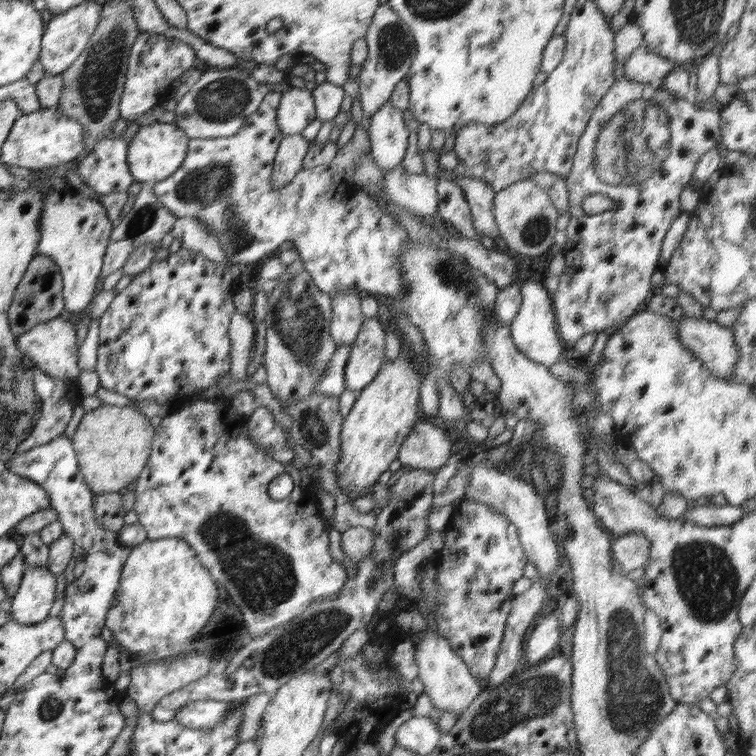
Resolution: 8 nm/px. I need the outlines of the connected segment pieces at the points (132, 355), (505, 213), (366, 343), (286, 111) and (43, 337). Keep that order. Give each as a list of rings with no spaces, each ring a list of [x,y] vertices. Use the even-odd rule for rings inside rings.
[[[182,247],[176,254],[169,254],[166,259],[160,261],[154,260],[144,272],[132,277],[128,286],[117,293],[110,306],[106,308],[102,316],[98,319],[99,343],[97,348],[97,363],[94,369],[98,373],[101,387],[123,394],[132,400],[140,398],[140,400],[154,400],[158,404],[164,404],[168,400],[189,396],[189,394],[201,388],[207,389],[209,386],[216,385],[221,376],[229,374],[231,367],[229,324],[231,316],[236,311],[235,307],[232,306],[233,296],[239,291],[239,278],[232,277],[228,268],[212,262],[203,254],[192,249]]]
[[[524,179],[496,192],[493,197],[493,215],[499,236],[518,257],[544,254],[555,244],[559,212],[548,193],[532,179]]]
[[[364,317],[358,338],[343,370],[343,388],[361,391],[381,370],[386,360],[386,335],[377,317]]]
[[[290,88],[282,94],[277,109],[277,125],[284,135],[301,134],[315,119],[315,105],[312,92],[305,89]]]
[[[56,317],[48,322],[42,322],[17,337],[17,345],[23,353],[36,362],[36,368],[47,376],[57,380],[77,381],[81,368],[78,366],[78,342],[76,330],[72,321]]]

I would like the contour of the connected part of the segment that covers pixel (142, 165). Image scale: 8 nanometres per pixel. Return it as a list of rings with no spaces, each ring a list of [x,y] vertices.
[[[156,122],[141,127],[130,141],[126,154],[129,171],[133,180],[138,183],[146,181],[156,183],[174,174],[183,163],[189,139],[189,136],[186,136],[186,133],[181,128],[178,128],[174,122]]]

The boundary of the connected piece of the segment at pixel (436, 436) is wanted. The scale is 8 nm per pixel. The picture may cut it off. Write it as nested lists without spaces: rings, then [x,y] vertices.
[[[424,418],[415,422],[410,434],[402,442],[397,459],[403,467],[430,470],[432,474],[438,474],[440,468],[448,462],[448,457],[452,456],[453,452],[452,444],[445,433],[445,428],[435,420]]]

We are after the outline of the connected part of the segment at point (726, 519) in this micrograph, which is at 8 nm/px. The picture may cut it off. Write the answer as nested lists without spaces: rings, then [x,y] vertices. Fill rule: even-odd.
[[[697,502],[693,508],[688,509],[683,516],[680,516],[680,519],[686,519],[686,521],[706,527],[730,526],[744,518],[746,514],[746,509],[742,506],[714,506]]]

